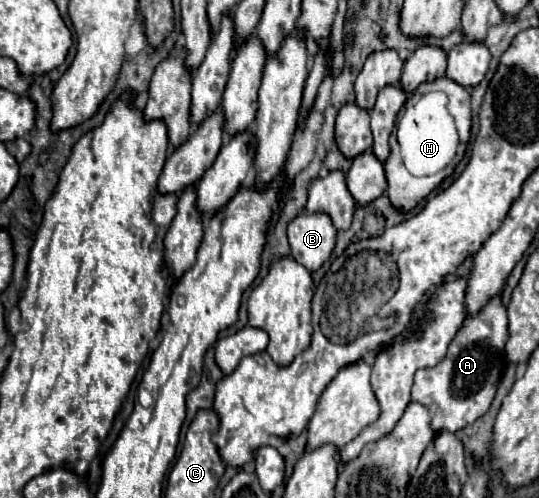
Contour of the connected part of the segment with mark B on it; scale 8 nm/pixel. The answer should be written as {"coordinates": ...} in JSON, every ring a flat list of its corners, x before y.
{"coordinates":[[299,213,287,225,291,257,305,265,311,273,317,271,335,247,337,229,327,213]]}

